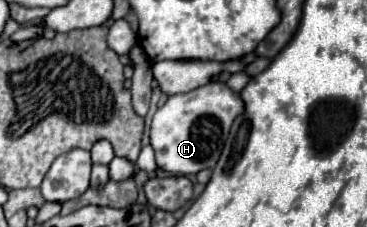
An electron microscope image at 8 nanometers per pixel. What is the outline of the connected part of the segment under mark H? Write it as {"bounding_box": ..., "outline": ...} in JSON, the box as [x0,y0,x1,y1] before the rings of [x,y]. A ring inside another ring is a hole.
{"bounding_box":[151,83,243,175],"outline":[[[207,83],[193,91],[173,95],[157,109],[151,123],[151,147],[155,149],[157,167],[173,175],[197,173],[205,167],[215,167],[221,149],[227,141],[231,123],[243,113],[243,99],[225,83]]]}

